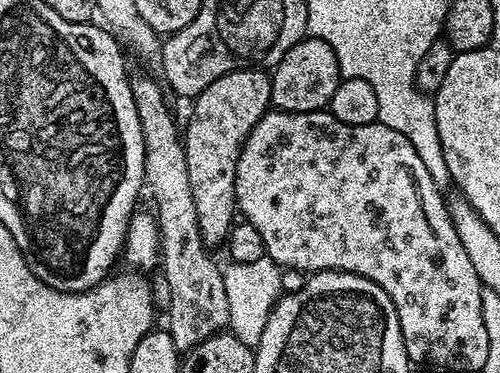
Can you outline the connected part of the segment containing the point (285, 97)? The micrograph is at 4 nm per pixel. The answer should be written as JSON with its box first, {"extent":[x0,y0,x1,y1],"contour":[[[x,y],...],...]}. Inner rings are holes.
{"extent":[270,35,343,113],"contour":[[[307,35],[288,50],[278,65],[273,66],[270,73],[271,106],[286,113],[316,113],[325,110],[343,79],[336,63],[336,51],[332,51],[332,47],[324,43],[324,39]]]}

